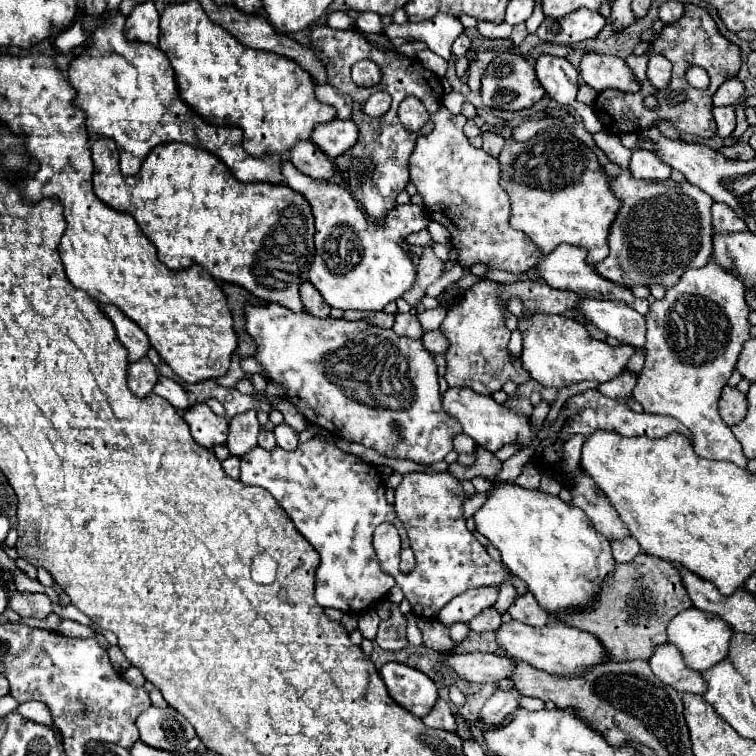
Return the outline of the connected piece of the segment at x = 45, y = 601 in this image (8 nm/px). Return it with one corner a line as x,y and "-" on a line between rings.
20,590
10,592
8,608
12,608
20,616
34,616
34,618
44,618
52,612
52,604
46,594
38,594
38,592
32,594

